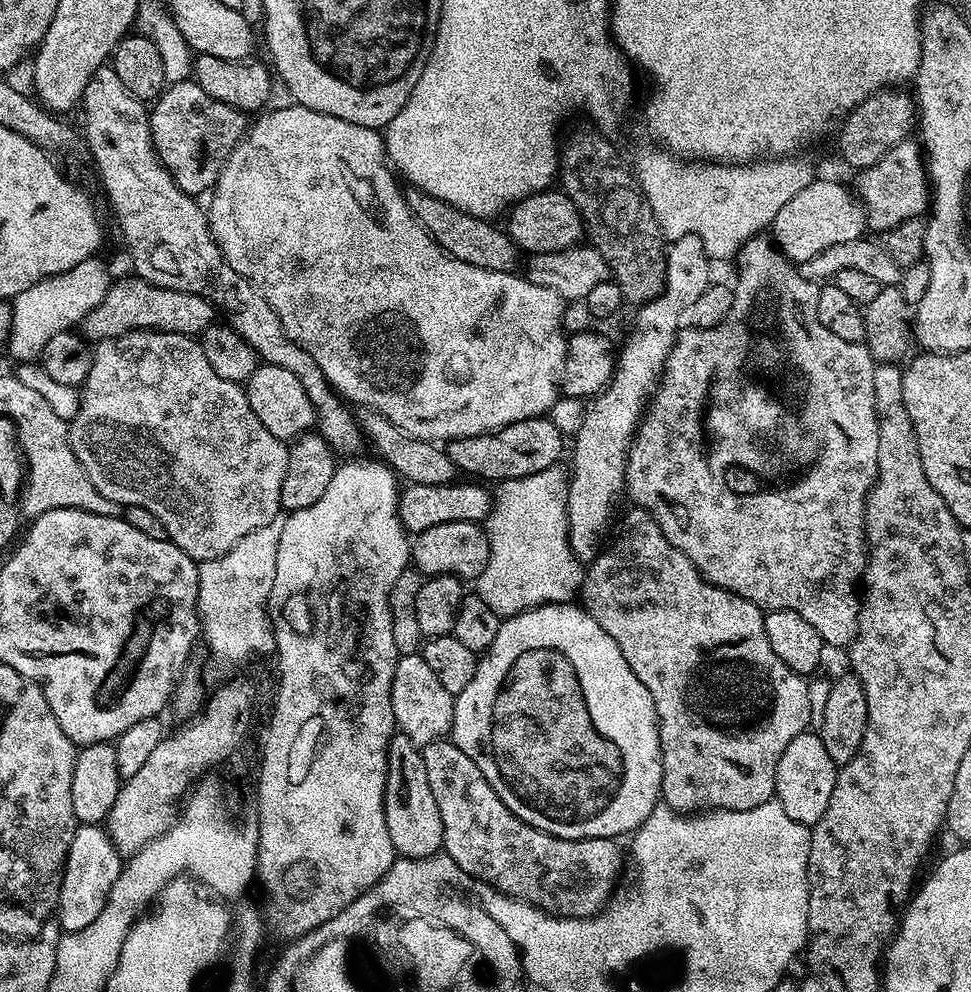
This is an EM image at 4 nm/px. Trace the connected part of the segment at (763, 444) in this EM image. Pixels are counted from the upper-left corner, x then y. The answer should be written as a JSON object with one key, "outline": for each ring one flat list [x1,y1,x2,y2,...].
{"outline":[[761,234,745,242,734,257,740,277,734,283,732,312,715,328,684,326,677,332,676,344,670,350,664,374,652,393,652,399,648,401,632,445,628,447,624,487,627,499,632,499,635,507,645,508,655,518,662,534,666,534,666,538,678,546,678,550,682,550,690,562,694,562,694,566,711,584,754,602,762,610,790,610,806,618,806,622,818,630,829,649,844,650,860,635,861,597,858,595,858,585,863,581,864,570,868,566,864,511,868,492,878,474,878,418,874,398,877,362,868,353,864,342,842,342,842,338,830,334,830,330,818,322,821,285,815,280,806,279,803,271,797,265,795,268,784,255,767,235]]}

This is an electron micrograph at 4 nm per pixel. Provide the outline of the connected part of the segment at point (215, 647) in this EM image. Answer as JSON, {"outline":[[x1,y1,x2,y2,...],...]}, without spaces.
{"outline":[[276,516,274,522,262,526,262,530,254,530,243,536,226,554,213,560,199,561,196,610,202,629,202,640,203,643,204,640,208,643,213,658,224,664,240,664,255,652,272,654,276,651,276,635,272,632,267,607,270,590,274,586,274,566,278,566,278,538,282,538,283,525,284,516]]}

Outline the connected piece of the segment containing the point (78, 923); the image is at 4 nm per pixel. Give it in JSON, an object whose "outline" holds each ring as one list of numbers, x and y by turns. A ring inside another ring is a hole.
{"outline":[[80,824,74,834,74,842,70,842,68,857,64,863,64,877,62,886,58,894,58,910,56,916,60,920,60,927,64,932,77,932,94,922,102,910,102,906,107,902,110,890,114,882,118,882,122,867,122,857,120,851,114,846,114,842,108,836,107,827,100,824]]}

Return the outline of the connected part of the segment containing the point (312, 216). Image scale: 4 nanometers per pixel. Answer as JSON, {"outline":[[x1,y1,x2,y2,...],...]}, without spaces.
{"outline":[[295,102,289,105,289,108,276,108,273,112,265,111,260,114,265,116,257,115,257,120,251,121,244,137,228,155,220,177,216,179,216,186,211,189,212,201,206,204,212,237,216,239,226,262,230,262,230,266,234,266,234,270,238,270,238,274,249,280,260,291,262,298,274,306,288,337,306,350,314,362,318,362,330,386,345,401,360,404,361,409,372,408,381,412,394,422,394,426,419,440,447,442,477,436,505,428,507,424,551,413,558,399,558,385,567,356,565,300,554,294,554,290,546,290,546,286,538,286,523,275,518,276,515,271,479,269,444,250,408,208,405,193,401,186,396,185,397,177,386,155,383,135,377,129,315,112]]}

